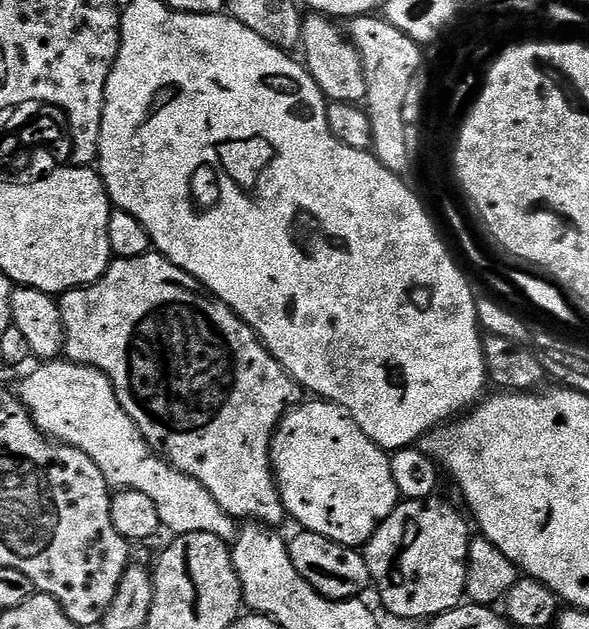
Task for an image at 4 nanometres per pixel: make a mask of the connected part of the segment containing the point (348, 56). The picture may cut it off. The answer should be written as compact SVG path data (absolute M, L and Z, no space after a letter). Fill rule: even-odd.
M308 14L300 25L300 43L302 45L302 63L318 82L322 94L332 102L363 105L367 101L366 78L360 61L360 52L347 39L335 19L319 14Z

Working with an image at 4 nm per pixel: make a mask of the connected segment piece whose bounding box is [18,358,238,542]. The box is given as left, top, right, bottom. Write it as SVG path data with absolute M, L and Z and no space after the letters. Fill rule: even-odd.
M64 358L36 367L40 368L33 370L32 377L21 382L18 399L32 415L38 431L61 444L82 450L82 454L102 470L102 478L106 478L113 489L129 488L146 494L146 498L158 506L161 525L172 534L214 534L223 540L235 541L237 521L226 515L222 506L210 498L210 490L203 488L193 476L182 474L152 451L130 414L122 410L106 374Z

